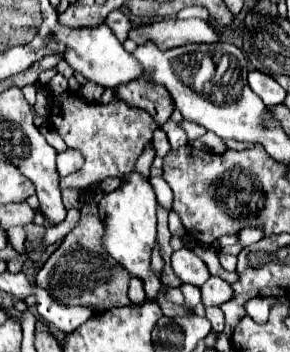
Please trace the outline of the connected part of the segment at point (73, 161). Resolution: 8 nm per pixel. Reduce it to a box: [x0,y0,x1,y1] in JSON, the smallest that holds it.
[56,150,84,178]

